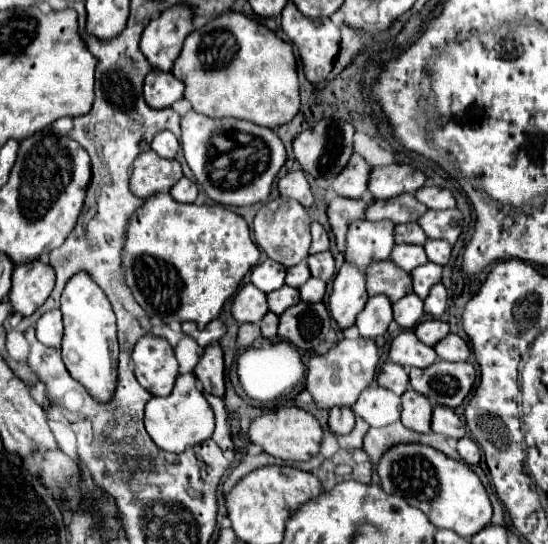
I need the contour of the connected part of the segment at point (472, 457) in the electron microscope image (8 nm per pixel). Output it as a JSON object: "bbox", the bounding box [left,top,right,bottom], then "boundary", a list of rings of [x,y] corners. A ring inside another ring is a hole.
{"bbox":[458,438,482,466],"boundary":[[[460,438],[458,440],[458,454],[470,466],[472,464],[480,464],[480,458],[482,458],[480,448],[478,448],[478,444],[472,438]]]}

